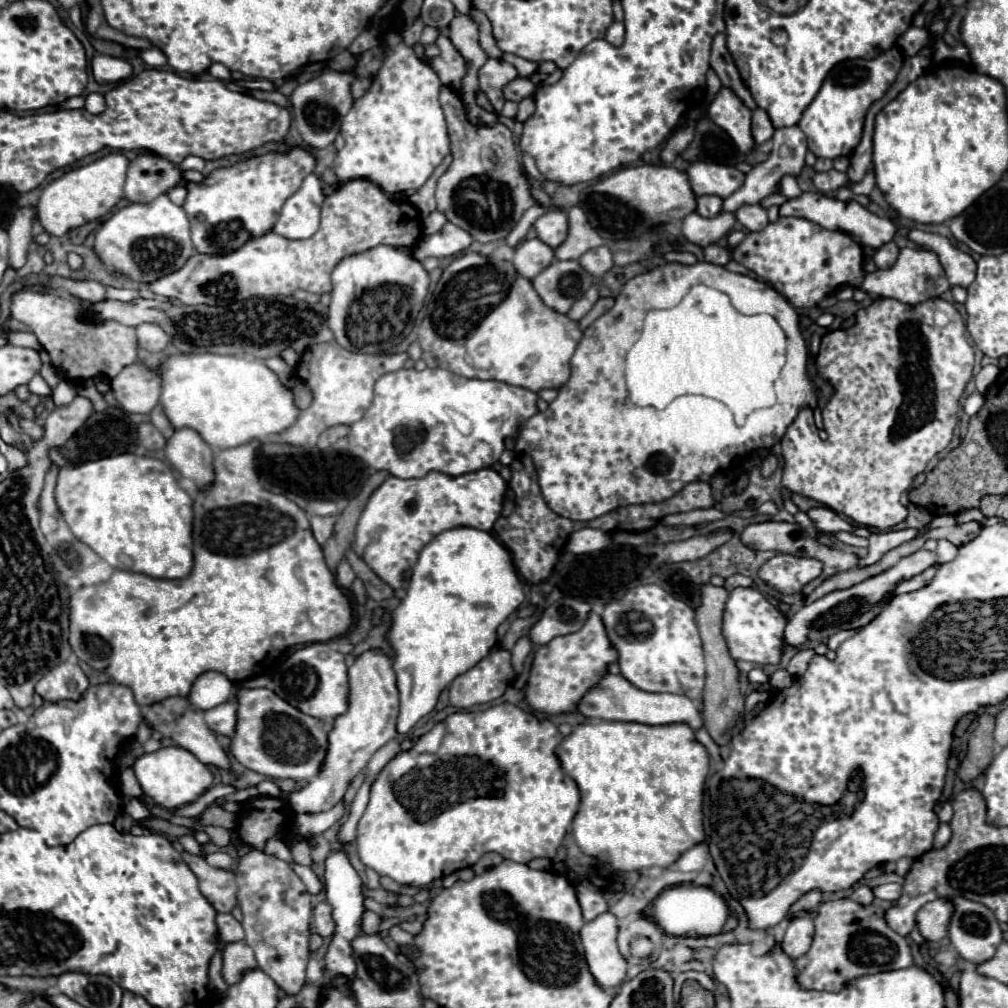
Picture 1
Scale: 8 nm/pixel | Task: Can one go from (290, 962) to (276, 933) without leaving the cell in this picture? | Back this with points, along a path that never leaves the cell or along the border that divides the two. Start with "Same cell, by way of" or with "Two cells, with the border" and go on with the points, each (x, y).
Same cell, by way of (288, 948)

